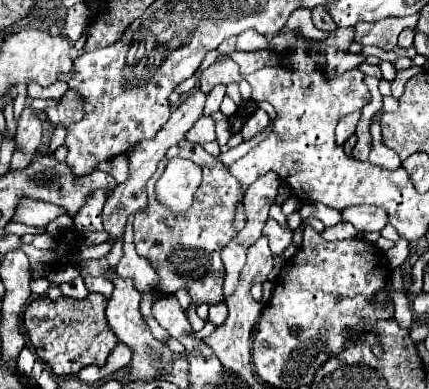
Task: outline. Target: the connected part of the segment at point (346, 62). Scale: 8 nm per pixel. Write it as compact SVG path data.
M329 47L327 49L327 63L323 69L326 77L333 77L343 73L343 71L349 71L353 67L357 67L359 63L363 63L365 59L359 57L359 55L351 55L351 53L343 53L343 51L337 51L335 47Z

